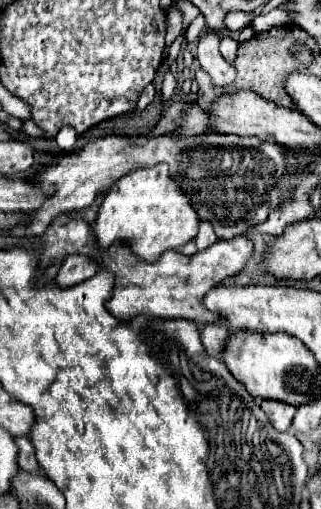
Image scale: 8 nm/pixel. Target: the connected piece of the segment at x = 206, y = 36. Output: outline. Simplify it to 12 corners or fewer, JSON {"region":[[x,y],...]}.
{"region":[[215,30],[199,36],[197,60],[215,86],[229,86],[235,68],[221,58]]}

